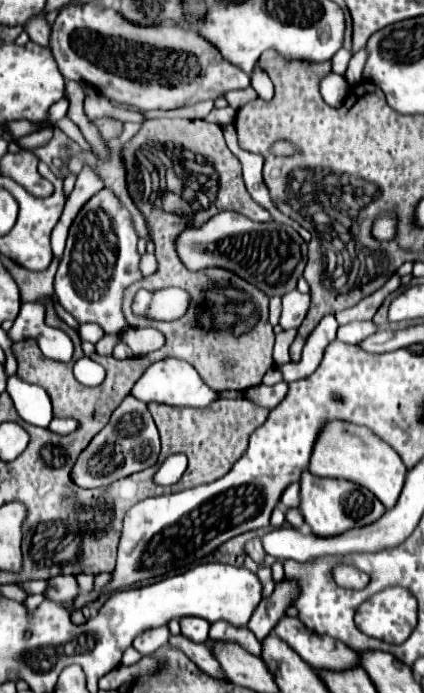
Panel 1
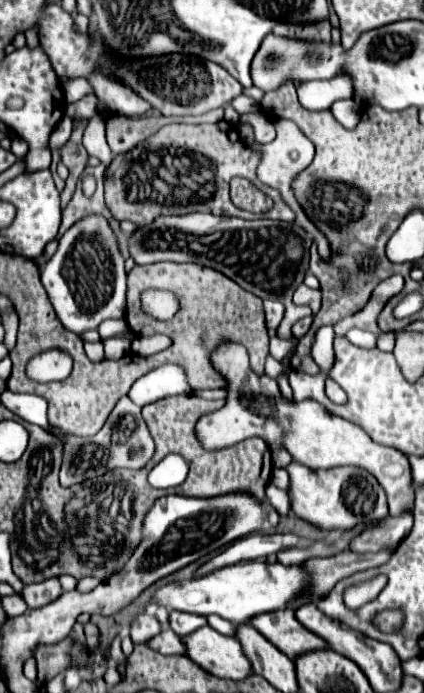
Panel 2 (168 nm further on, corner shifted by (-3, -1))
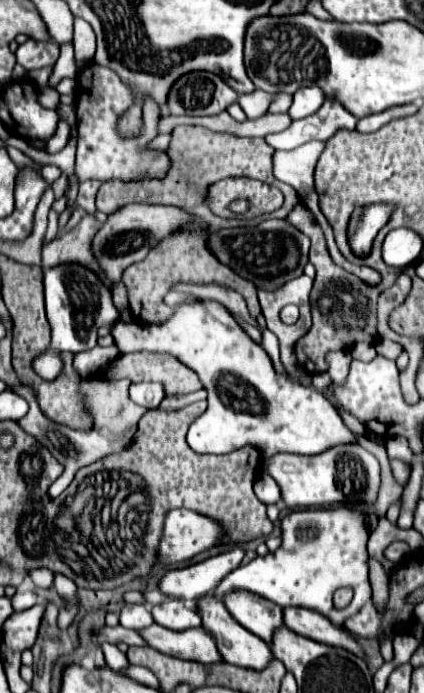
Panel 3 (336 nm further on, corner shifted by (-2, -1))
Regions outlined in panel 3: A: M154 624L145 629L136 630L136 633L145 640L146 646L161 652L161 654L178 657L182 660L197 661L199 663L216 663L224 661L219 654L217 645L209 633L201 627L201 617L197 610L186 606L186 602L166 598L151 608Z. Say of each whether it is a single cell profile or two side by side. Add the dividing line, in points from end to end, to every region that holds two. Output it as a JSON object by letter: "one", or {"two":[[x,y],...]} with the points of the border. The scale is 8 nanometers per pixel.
{"A":{"two":[[154,624],[161,624],[173,630],[200,627]]}}

